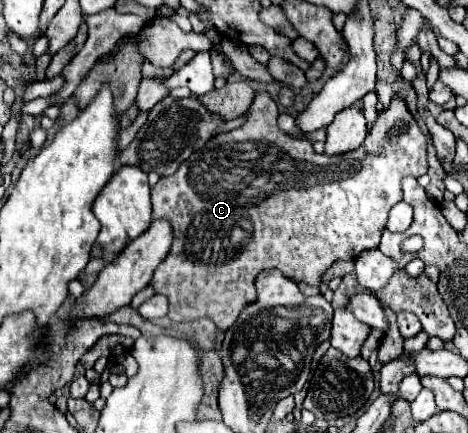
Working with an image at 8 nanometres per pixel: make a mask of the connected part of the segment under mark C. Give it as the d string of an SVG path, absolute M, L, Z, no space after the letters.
M257 93L253 105L249 107L247 113L247 121L243 127L215 135L211 141L207 141L207 145L199 151L195 151L187 161L183 161L183 165L171 175L171 177L161 177L159 183L151 187L151 202L153 207L153 217L165 217L171 221L173 231L175 231L175 239L171 245L169 255L165 257L165 261L159 263L159 267L155 269L151 287L155 293L161 293L169 299L169 307L173 317L169 317L175 323L183 323L183 321L191 321L191 319L199 319L199 317L211 317L215 321L215 325L221 331L227 331L239 317L241 309L251 303L255 299L255 277L263 271L263 269L279 269L285 271L287 277L291 277L293 281L303 281L307 285L321 285L321 277L323 273L335 263L335 261L349 261L355 259L361 251L367 249L377 249L379 247L379 239L381 239L381 229L387 223L389 217L389 209L399 203L403 199L403 191L401 191L401 181L403 177L413 175L415 179L427 173L427 139L421 133L417 121L413 119L411 111L407 109L407 103L397 97L391 101L391 105L381 111L377 115L377 121L373 123L371 131L367 133L367 139L361 143L361 147L341 153L341 155L317 155L311 147L309 141L297 141L287 137L283 131L279 131L277 127L277 103L271 99L269 93Z

